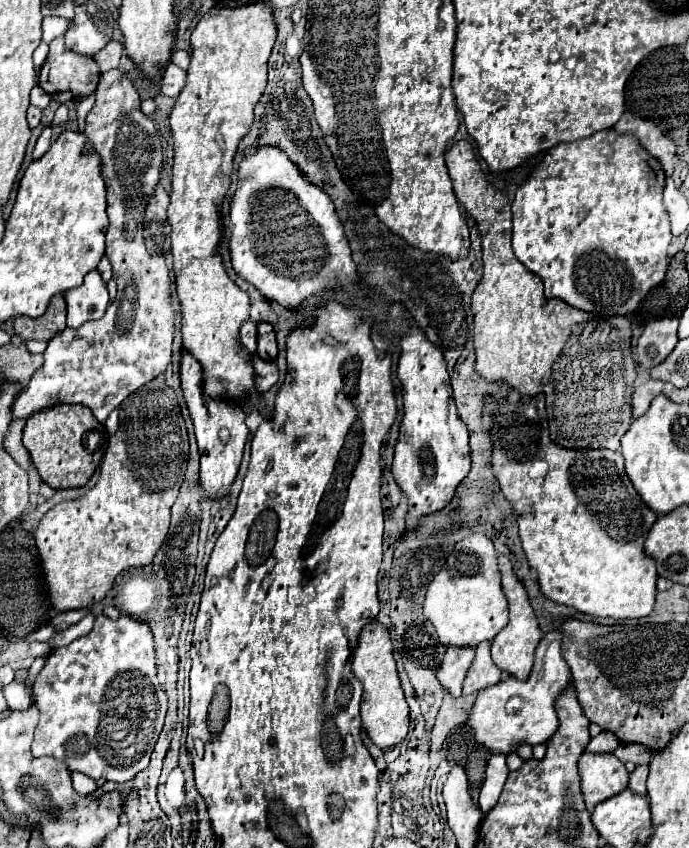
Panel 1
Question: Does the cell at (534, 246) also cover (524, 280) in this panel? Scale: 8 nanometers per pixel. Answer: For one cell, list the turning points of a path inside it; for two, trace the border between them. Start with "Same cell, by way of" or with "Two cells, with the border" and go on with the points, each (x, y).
Two cells, with the border (511, 204), (513, 213), (512, 247), (516, 257), (526, 269), (540, 277), (543, 283), (544, 295), (549, 300), (551, 298), (561, 299), (572, 307)

